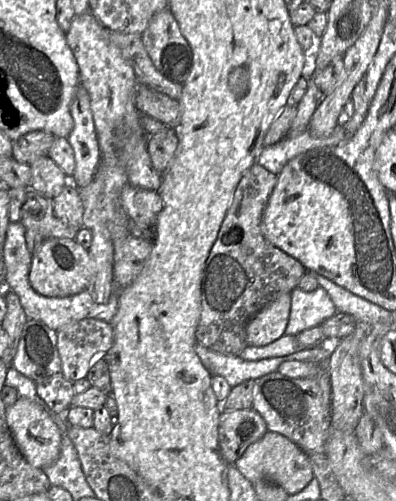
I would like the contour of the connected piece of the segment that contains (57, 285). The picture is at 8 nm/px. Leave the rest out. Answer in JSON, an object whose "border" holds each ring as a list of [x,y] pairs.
{"border":[[[73,239],[44,240],[32,255],[29,271],[31,288],[44,297],[68,297],[84,291],[91,280],[92,262],[89,253]]]}

